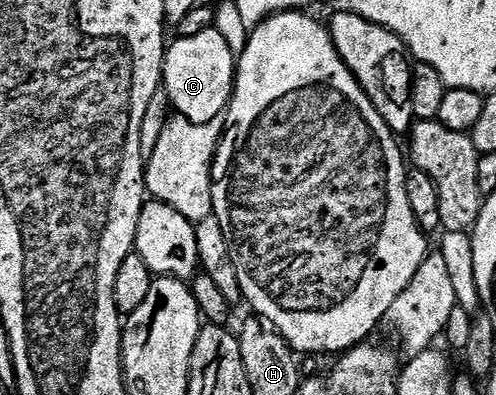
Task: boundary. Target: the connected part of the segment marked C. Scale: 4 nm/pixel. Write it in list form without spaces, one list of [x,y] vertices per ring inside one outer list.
[[[217,29],[197,32],[197,36],[176,37],[163,55],[163,84],[167,101],[176,115],[197,125],[214,123],[231,105],[231,92],[235,88],[237,55],[229,48]]]

